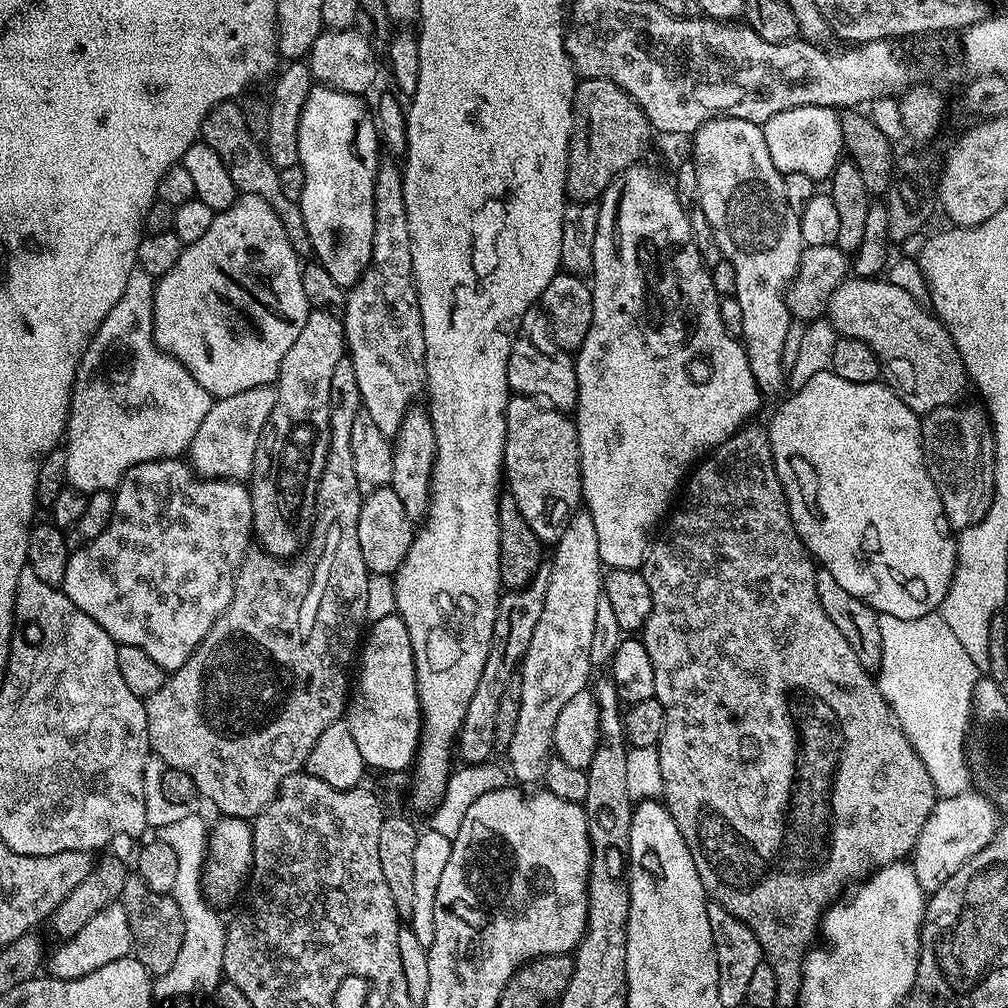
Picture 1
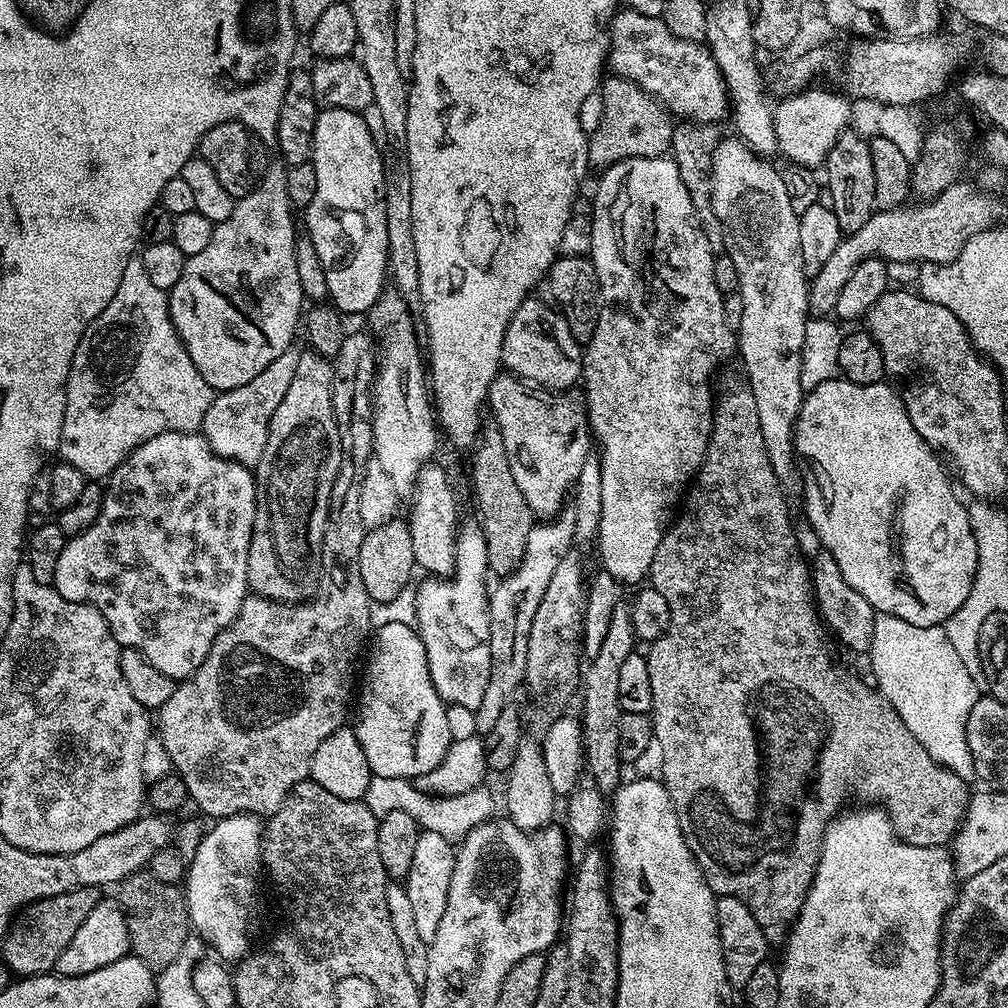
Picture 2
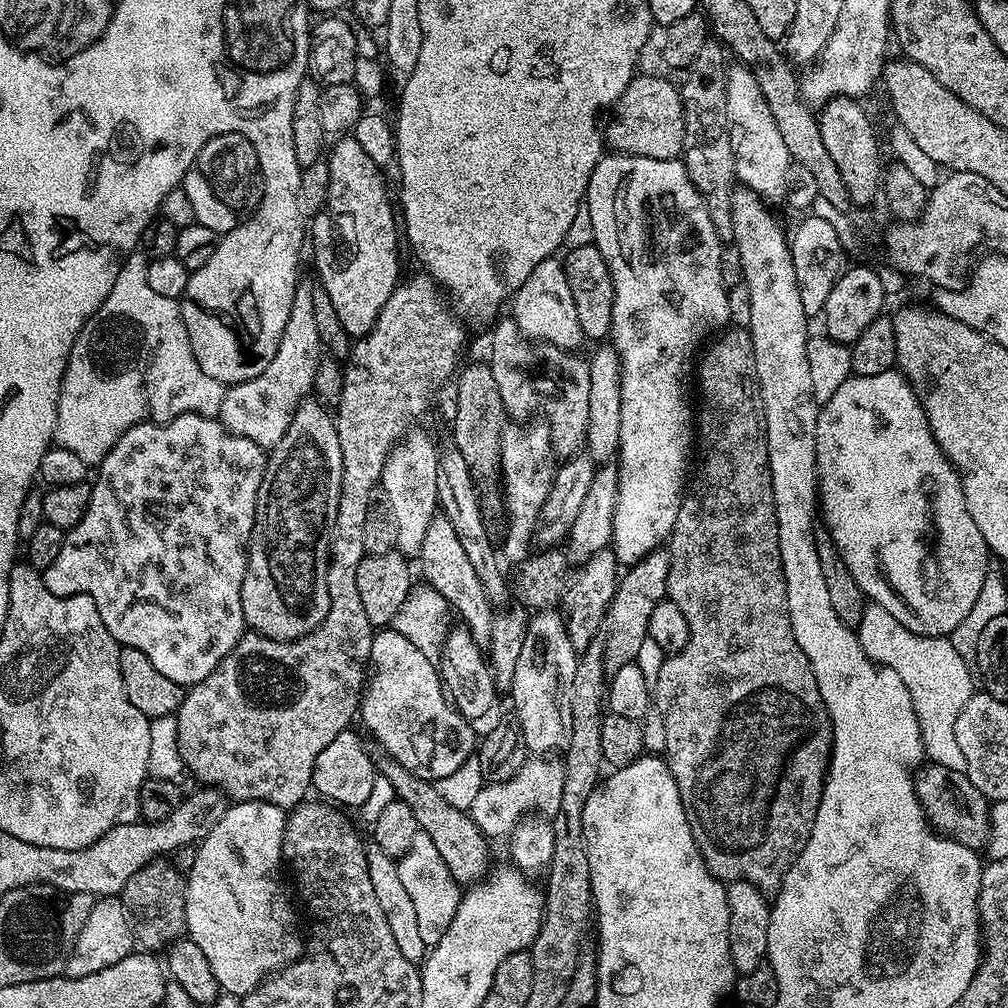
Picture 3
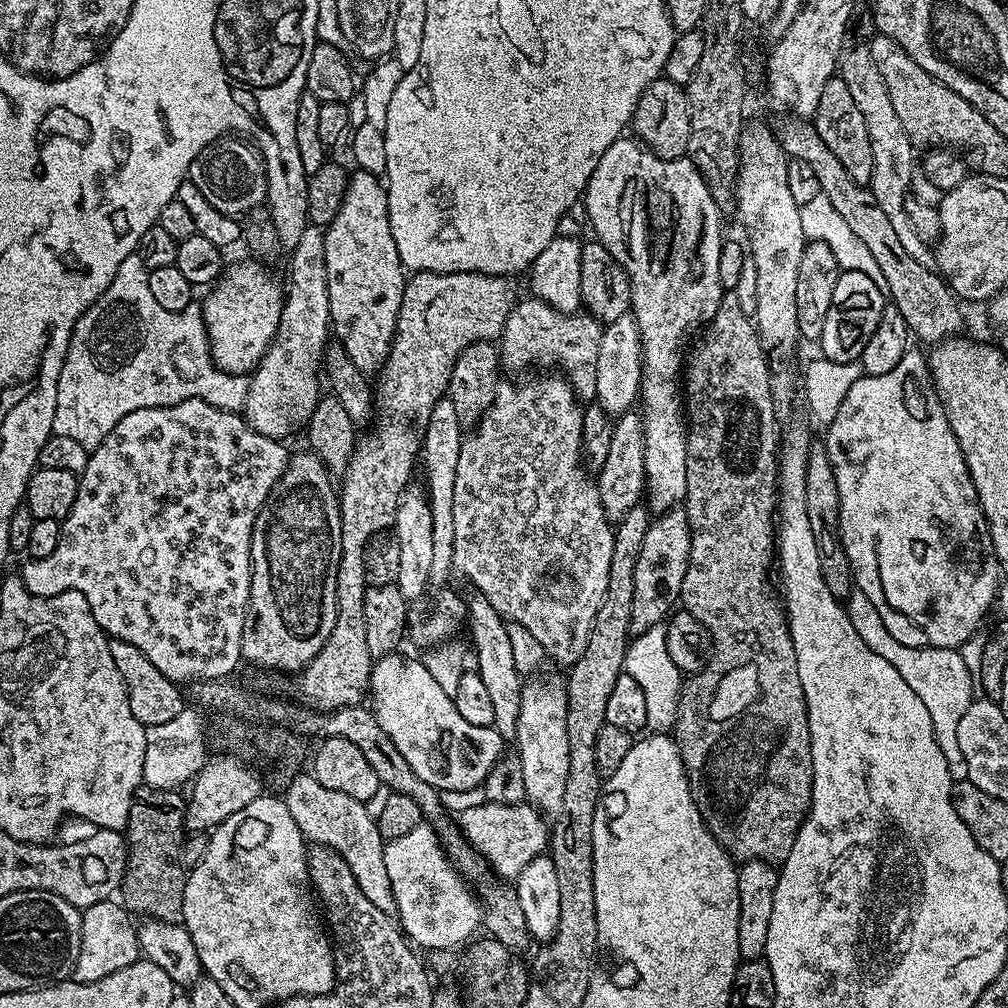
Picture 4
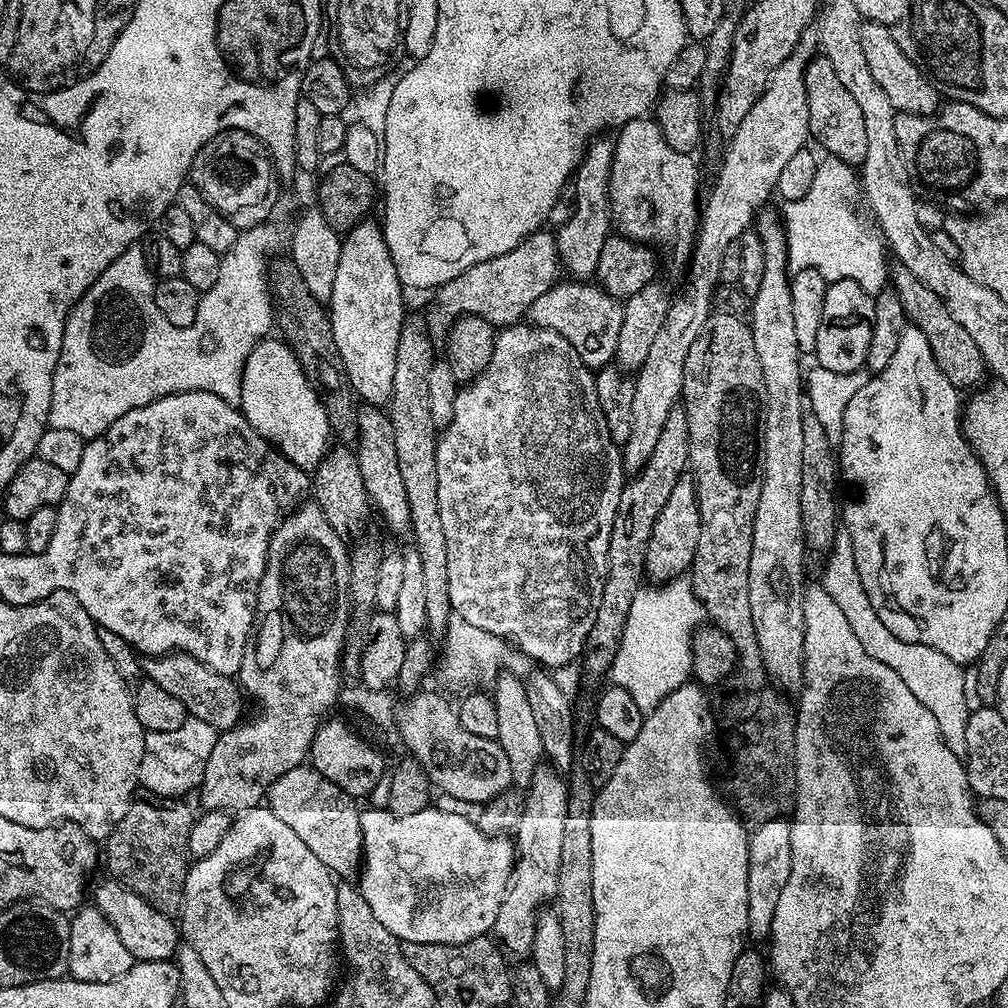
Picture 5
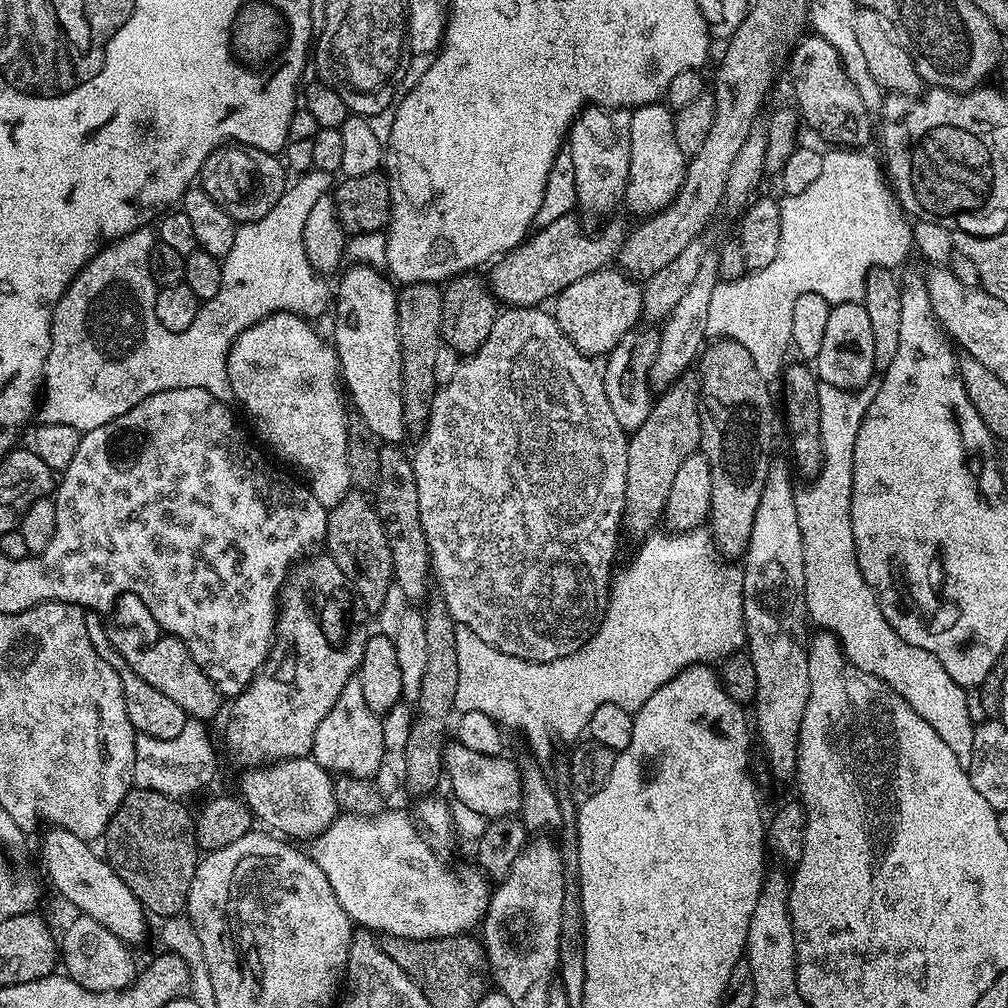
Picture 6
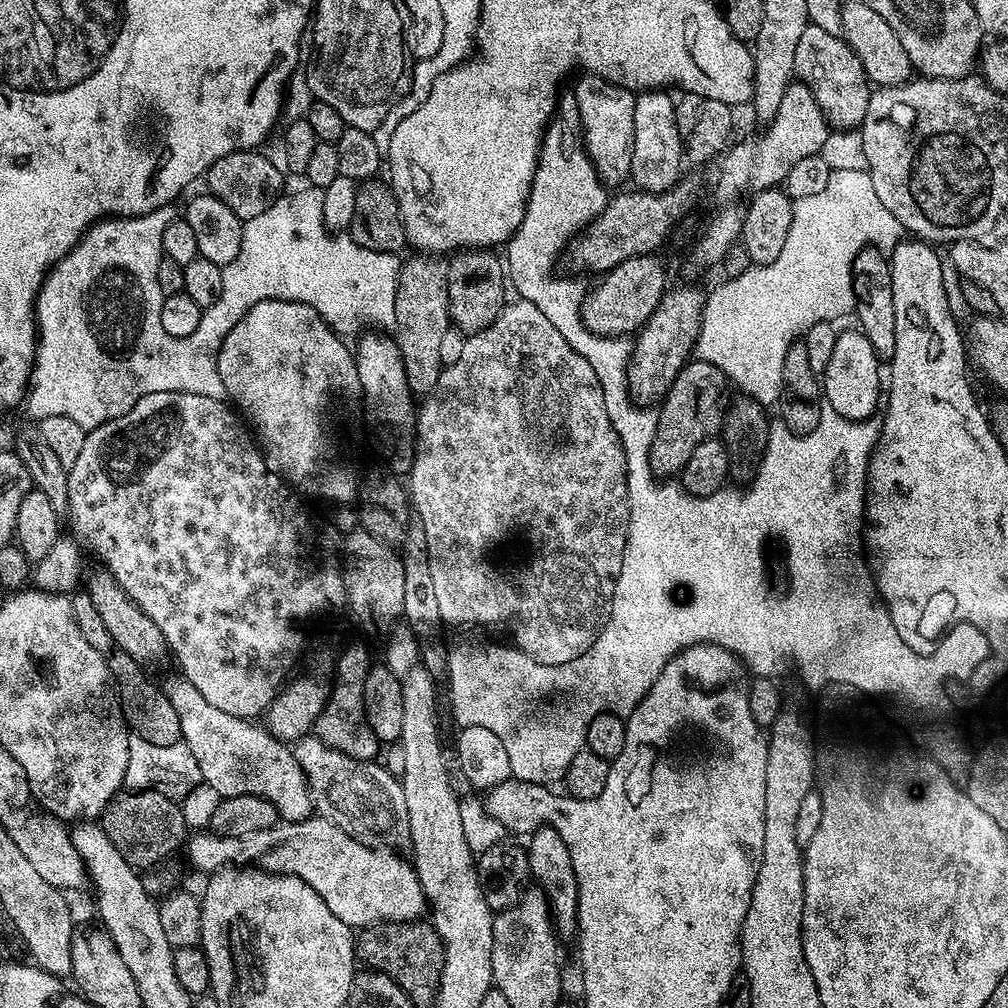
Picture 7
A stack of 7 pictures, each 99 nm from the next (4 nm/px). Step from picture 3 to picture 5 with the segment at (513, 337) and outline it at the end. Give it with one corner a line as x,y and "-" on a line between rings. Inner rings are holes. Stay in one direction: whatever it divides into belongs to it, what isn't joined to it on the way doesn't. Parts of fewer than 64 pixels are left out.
557,282
550,290
546,290
546,294
542,294
534,302
534,306
530,306
527,319
538,328
552,328
558,334
562,334
566,338
566,342
570,342
570,346
574,346
574,350
582,358
584,367
593,370
609,367
613,363
616,355
616,346
618,344
618,333
622,330
622,318
624,317
624,305
616,297
611,296
606,289
600,287
595,282
568,282
572,284
564,284
565,282

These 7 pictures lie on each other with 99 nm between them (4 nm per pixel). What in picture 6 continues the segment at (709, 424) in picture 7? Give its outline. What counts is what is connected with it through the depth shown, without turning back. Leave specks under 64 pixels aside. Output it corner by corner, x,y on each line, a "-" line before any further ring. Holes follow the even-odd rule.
689,370
655,397
646,422
642,422
642,426
628,436
626,502
622,521
625,533
643,538
661,523
666,498
670,498
677,471
682,462
699,449
701,434
700,377

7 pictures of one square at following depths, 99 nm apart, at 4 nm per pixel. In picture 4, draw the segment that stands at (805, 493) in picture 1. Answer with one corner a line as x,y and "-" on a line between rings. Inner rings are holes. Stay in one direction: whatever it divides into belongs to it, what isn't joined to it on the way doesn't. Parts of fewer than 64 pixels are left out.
909,350
886,374
877,376
861,376
838,406
838,412
826,425
828,432
822,437
826,454
830,454
830,466
834,466
834,482
838,482
838,502
840,503
840,537
846,550
846,558
852,567
852,578
855,587
870,602
874,602
874,610
882,614
882,622
898,642
915,648
955,648
959,649
969,638
977,635
980,619
988,612
988,607
996,600
996,591
1000,588
1000,563
990,538
988,519
984,517
982,506
978,502
978,494
974,482
970,478
970,470
966,466
966,458
962,454
962,446
958,446
958,438
954,430
950,430
950,422
946,418
946,410
940,402
940,395
932,385
932,375
928,369
925,353

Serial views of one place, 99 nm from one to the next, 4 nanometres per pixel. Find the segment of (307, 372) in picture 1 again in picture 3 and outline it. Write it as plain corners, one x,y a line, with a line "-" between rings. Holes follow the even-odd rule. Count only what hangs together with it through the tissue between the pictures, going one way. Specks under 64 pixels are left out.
305,398
301,400
299,406
296,408
294,418
286,430
286,434
282,434
282,442
278,442
278,446
270,449
267,453
267,458
268,465
264,471
264,481
258,490
258,502
256,503
256,517
254,518
254,526
252,527
252,537
248,543
248,569
242,582
242,614
244,615
245,625
249,629
259,632
261,636
274,638
275,640
297,640
316,629
324,621
326,614
330,610
330,590
332,589
330,583
332,531
338,518
338,502
340,501
342,474
344,473
344,467
342,466
342,446
338,438
338,430
336,429
336,421
333,413
325,405
321,404
319,399

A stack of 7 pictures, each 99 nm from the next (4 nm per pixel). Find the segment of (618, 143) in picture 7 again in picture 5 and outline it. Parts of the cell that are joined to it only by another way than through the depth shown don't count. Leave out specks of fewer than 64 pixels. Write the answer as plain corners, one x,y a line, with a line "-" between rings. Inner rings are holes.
596,138
588,145
588,149
584,151
584,156
580,160
580,165
574,173
574,188
576,184
576,209
570,212
570,215
559,225
560,229
555,229
556,249
560,255
560,262
565,273
568,272
569,277
575,278
577,281
584,282
589,278
595,277
596,267
598,266
598,253
602,251
602,242
606,242
606,238
613,231
612,210
608,199
608,179
610,178
610,170
614,162
615,143
608,138

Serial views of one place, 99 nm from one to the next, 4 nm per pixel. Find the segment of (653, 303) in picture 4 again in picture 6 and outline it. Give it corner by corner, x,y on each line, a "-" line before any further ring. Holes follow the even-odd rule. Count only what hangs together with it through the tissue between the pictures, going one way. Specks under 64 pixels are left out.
663,103
643,104
630,118
630,178
624,191
626,208
632,212
655,214
675,200
684,181
686,158
674,138
673,109

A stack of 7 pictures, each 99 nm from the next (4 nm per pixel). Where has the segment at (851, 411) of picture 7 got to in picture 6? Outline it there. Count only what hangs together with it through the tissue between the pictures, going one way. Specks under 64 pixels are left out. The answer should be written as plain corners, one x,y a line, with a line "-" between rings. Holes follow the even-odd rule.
851,300
830,307
830,319
826,322
822,350
818,350
818,358
814,361
814,371
821,384
849,390
864,388
866,382
877,375
874,366
874,330
863,303

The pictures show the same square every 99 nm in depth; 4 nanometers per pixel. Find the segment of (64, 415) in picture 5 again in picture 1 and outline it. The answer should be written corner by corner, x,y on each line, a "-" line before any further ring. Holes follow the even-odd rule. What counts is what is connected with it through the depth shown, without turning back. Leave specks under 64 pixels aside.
133,266
128,272
122,298
114,302
114,310
106,314
80,359
72,383
72,405
68,408
64,476
79,492
91,494
115,489
124,475
142,462
183,457
192,445
194,434
198,434
198,426
202,426
202,418
210,414
213,396
198,386
194,374
190,374
182,362
165,354
154,342
155,293
153,277
146,275
139,266

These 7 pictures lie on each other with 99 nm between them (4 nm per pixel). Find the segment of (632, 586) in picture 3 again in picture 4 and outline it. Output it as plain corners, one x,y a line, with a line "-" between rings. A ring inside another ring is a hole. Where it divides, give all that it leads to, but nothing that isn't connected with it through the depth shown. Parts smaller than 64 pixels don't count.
683,507
661,512
649,523
638,562
634,565
634,602
630,605
629,633
639,634
663,625
677,607
682,578
686,578
686,566
690,562
691,537
690,522

